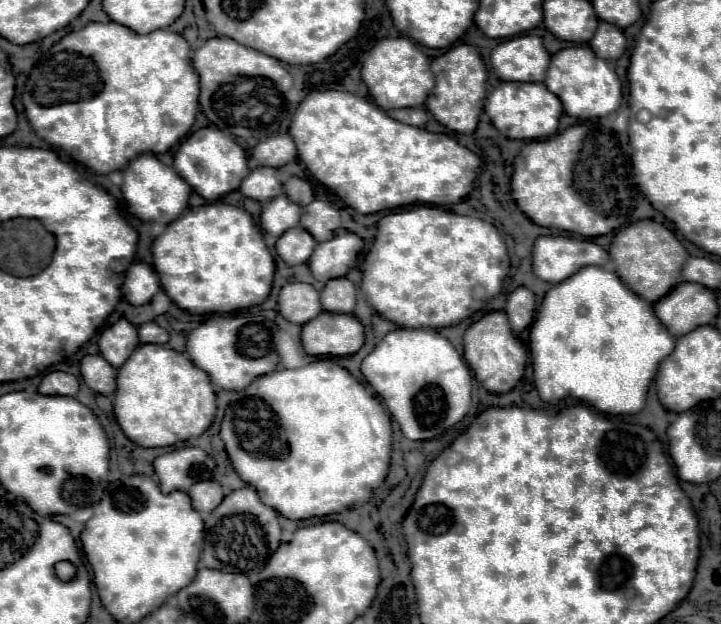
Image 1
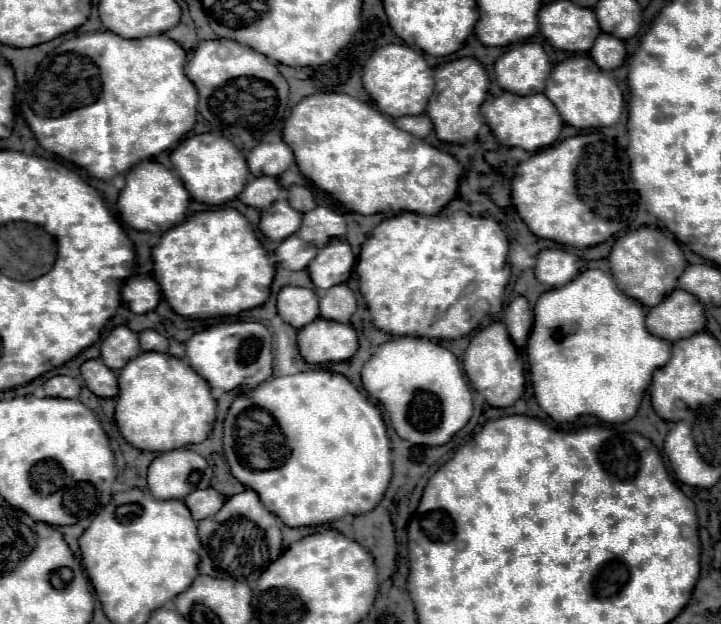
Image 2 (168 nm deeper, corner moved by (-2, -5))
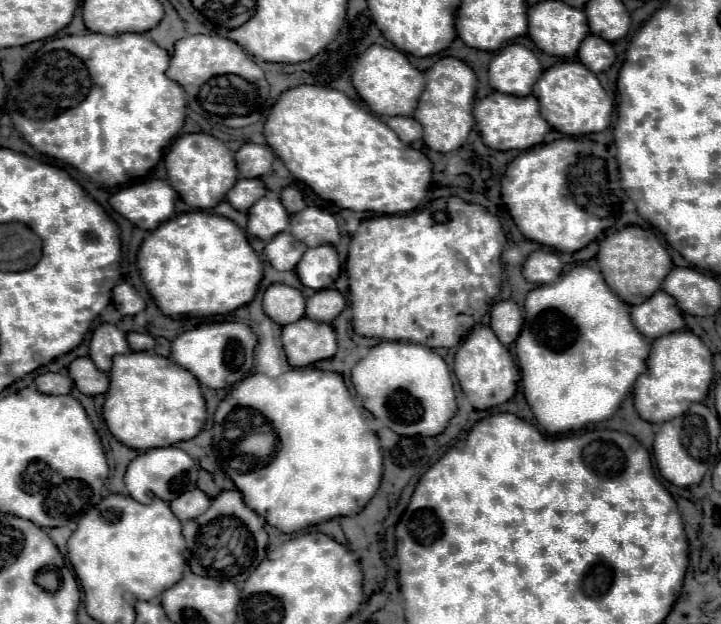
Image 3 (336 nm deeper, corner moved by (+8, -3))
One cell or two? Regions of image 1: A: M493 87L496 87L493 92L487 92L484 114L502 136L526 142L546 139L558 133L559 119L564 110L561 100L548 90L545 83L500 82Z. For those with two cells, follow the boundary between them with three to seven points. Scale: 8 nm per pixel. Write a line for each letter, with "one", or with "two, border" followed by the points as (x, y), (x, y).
A: one

